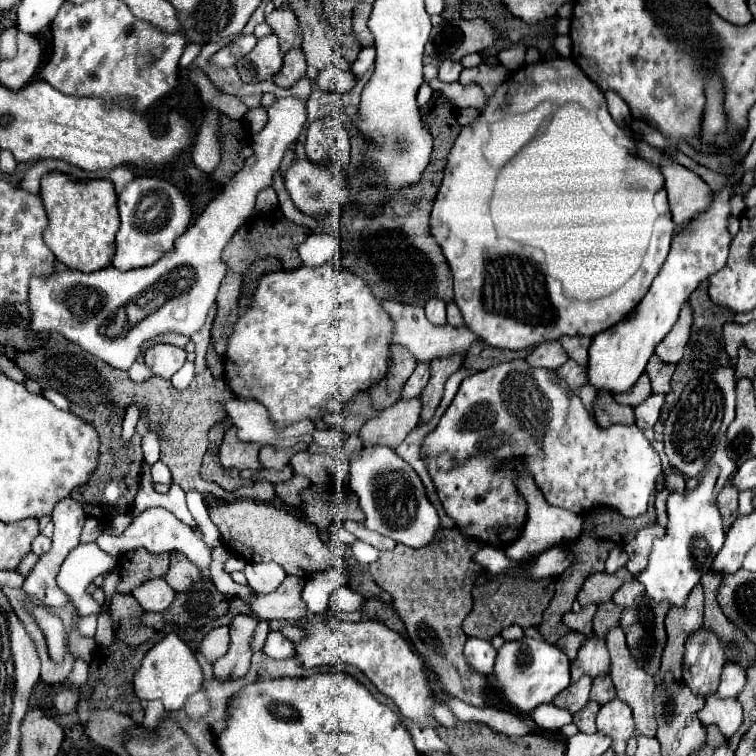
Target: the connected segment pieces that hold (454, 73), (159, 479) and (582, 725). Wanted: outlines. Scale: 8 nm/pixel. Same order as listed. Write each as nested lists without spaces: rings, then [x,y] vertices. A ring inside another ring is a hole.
[[[443,61],[439,65],[439,79],[441,81],[457,81],[463,65],[459,61]]]
[[[157,461],[151,467],[151,485],[157,485],[157,483],[171,483],[171,471],[163,461]]]
[[[589,701],[581,711],[577,711],[577,713],[573,715],[573,723],[579,727],[581,733],[597,733],[595,717],[597,717],[599,707],[601,707],[601,705],[597,705],[595,701]]]

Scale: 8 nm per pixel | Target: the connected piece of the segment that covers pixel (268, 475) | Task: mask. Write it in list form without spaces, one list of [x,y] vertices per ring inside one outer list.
[[[289,465],[283,467],[281,471],[265,471],[265,469],[263,469],[259,475],[261,475],[261,479],[267,479],[269,483],[275,485],[275,483],[283,483],[283,481],[287,481],[287,479],[293,475],[293,469],[291,469]]]

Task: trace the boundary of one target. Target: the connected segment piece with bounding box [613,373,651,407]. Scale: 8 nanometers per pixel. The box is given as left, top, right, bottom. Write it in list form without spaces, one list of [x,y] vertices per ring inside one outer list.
[[[643,373],[643,375],[637,379],[637,383],[631,387],[631,391],[613,395],[613,399],[615,399],[617,403],[625,403],[625,405],[635,407],[637,403],[643,403],[649,395],[651,395],[651,383],[649,383],[649,377]]]

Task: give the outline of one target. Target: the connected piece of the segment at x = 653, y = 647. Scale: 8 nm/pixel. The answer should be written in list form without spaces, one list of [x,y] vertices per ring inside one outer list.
[[[641,595],[641,597],[635,599],[635,603],[631,607],[625,607],[623,613],[621,613],[619,623],[621,623],[621,629],[625,631],[631,657],[649,675],[655,675],[659,671],[659,665],[661,665],[661,655],[663,655],[665,641],[667,641],[667,633],[665,633],[665,625],[663,625],[667,609],[669,609],[669,603],[665,603],[665,601],[655,603],[647,595]]]

